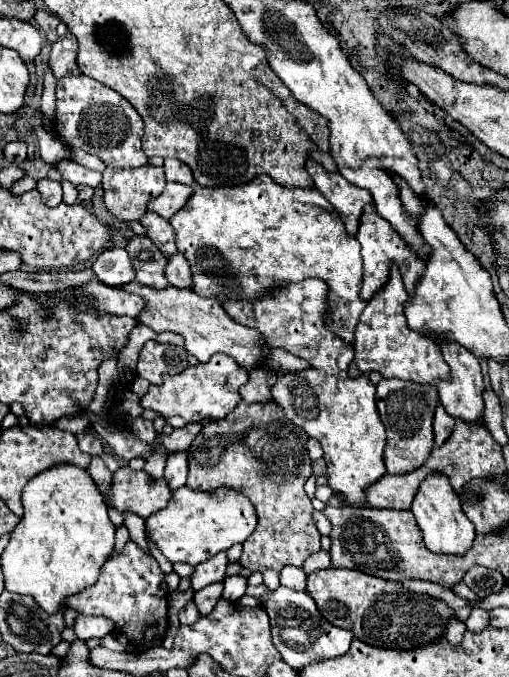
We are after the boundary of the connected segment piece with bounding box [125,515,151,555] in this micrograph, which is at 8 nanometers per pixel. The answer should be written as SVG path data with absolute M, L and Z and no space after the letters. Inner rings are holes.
M125 515L125 527L129 529L131 539L137 539L139 547L141 547L147 555L151 555L149 545L147 545L147 539L145 539L145 519L141 519L139 515Z

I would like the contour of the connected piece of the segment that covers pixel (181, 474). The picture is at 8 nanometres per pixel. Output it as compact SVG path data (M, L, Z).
M173 453L167 457L167 465L165 465L165 481L169 485L169 489L179 489L181 485L185 485L187 479L187 453Z

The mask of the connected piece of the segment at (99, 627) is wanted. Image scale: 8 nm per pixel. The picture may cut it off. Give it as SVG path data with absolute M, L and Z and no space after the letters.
M79 615L75 621L75 633L77 633L77 639L81 639L81 641L93 639L93 637L101 639L111 631L113 631L113 621L107 621L105 617Z

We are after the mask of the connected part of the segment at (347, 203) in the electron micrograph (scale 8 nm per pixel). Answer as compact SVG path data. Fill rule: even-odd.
M309 165L309 175L315 181L315 189L335 207L335 211L341 215L345 229L351 237L355 237L359 227L359 217L363 213L363 207L373 203L373 199L367 195L365 189L359 189L357 185L343 179L339 173L327 173L319 165ZM317 175L323 175L317 179Z

